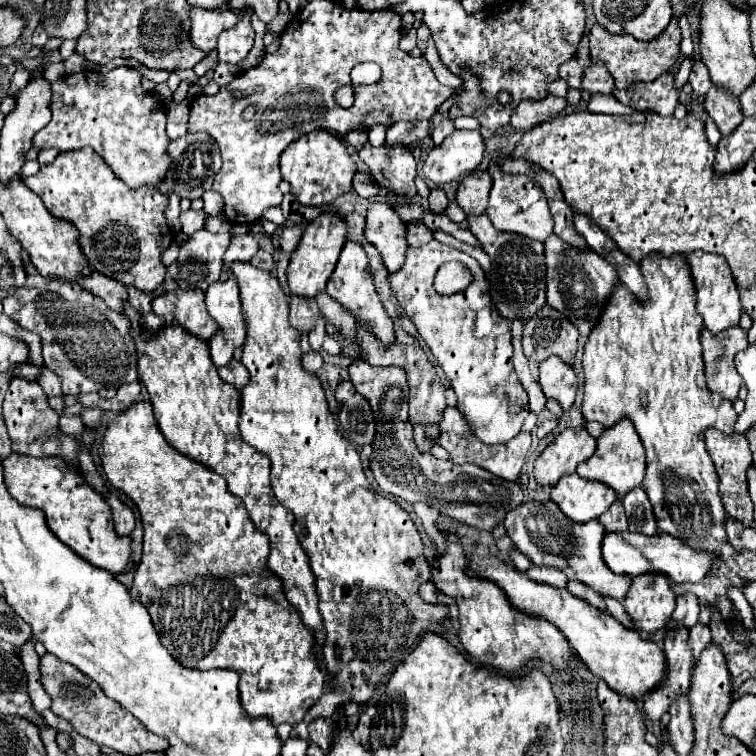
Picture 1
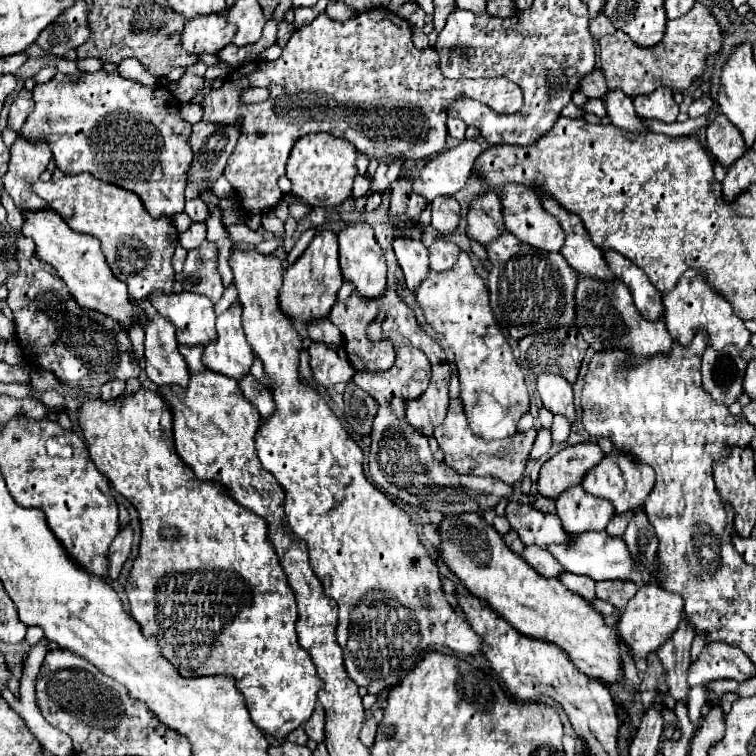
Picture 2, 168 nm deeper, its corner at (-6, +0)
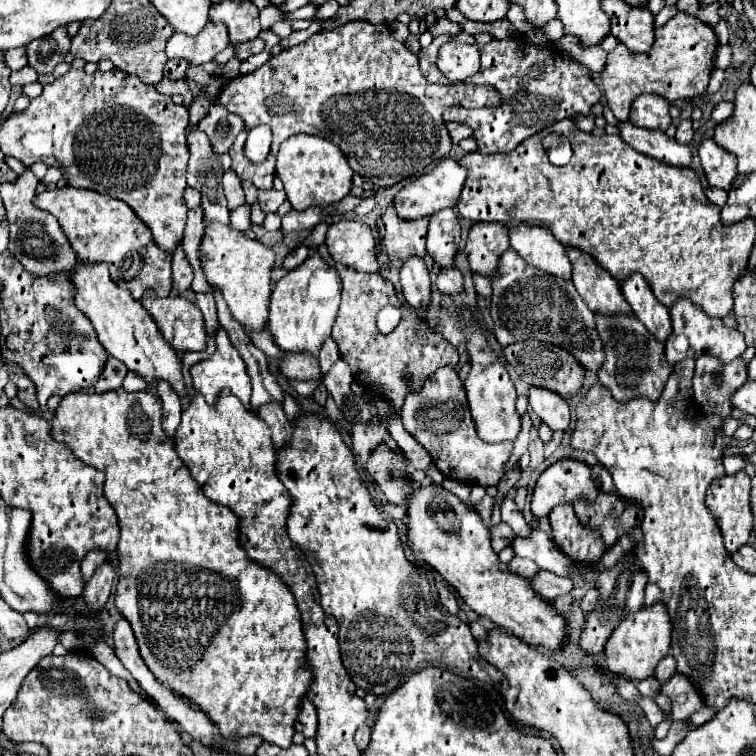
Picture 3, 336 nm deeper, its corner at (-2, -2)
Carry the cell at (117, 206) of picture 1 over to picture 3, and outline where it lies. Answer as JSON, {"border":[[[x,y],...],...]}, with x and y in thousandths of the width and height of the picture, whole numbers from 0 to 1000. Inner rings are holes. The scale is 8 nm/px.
{"border":[[[85,246],[85,249],[58,251],[56,257],[50,257],[45,262],[45,270],[53,278],[61,278],[69,286],[74,286],[82,307],[87,310],[87,315],[93,317],[95,328],[101,331],[101,336],[108,347],[114,347],[114,349],[140,347],[143,354],[146,354],[146,368],[151,368],[151,373],[159,381],[169,384],[175,394],[185,397],[190,384],[196,384],[196,381],[201,381],[209,392],[222,392],[225,389],[225,384],[228,384],[228,357],[225,357],[228,339],[206,325],[196,299],[188,296],[185,288],[177,288],[177,280],[164,267],[156,267],[153,262],[140,262],[140,257],[138,259],[124,257],[122,251],[98,251],[95,246]]]}

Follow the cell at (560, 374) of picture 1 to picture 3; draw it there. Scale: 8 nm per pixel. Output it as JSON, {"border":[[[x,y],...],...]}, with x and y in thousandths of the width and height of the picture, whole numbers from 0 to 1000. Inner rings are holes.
{"border":[[[701,513],[698,521],[701,540],[714,550],[720,561],[728,563],[728,569],[749,569],[754,561],[754,542],[751,532],[743,532],[738,521],[728,521],[725,516]]]}

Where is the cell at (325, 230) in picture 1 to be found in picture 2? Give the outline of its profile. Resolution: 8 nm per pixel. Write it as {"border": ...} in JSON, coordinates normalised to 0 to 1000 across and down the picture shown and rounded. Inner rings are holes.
{"border":[[[423,304],[410,325],[402,331],[402,336],[378,357],[376,365],[376,378],[370,384],[370,405],[373,410],[392,421],[392,423],[415,423],[415,421],[429,421],[437,415],[437,407],[444,402],[444,389],[452,378],[452,362],[450,362],[450,349],[447,349],[447,315],[444,307],[439,304]]]}

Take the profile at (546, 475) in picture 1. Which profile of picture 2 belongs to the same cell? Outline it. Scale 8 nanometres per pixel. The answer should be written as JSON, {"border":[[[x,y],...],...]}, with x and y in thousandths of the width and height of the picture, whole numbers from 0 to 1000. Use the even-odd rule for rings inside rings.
{"border":[[[767,585],[749,590],[733,601],[714,622],[712,651],[725,659],[738,659],[754,643],[770,638],[772,627],[799,606],[788,585]]]}

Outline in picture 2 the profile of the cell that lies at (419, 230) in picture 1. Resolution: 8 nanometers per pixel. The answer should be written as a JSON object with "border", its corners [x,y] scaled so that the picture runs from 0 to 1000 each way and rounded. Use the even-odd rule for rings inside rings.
{"border":[[[582,312],[571,320],[571,325],[566,328],[566,339],[569,339],[569,354],[571,357],[590,357],[601,352],[601,344],[606,341],[608,328],[595,320],[593,315]]]}

